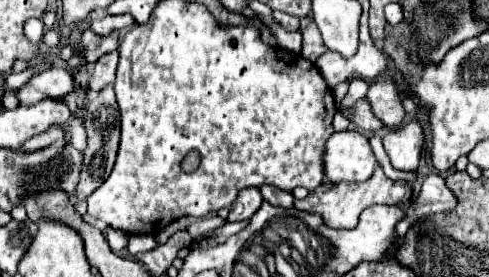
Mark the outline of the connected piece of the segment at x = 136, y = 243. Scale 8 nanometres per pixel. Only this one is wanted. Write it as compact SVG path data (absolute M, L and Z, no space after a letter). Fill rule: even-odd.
M132 235L130 241L128 241L128 251L130 255L136 255L136 253L142 253L142 251L150 251L156 247L156 241L154 241L154 235Z

